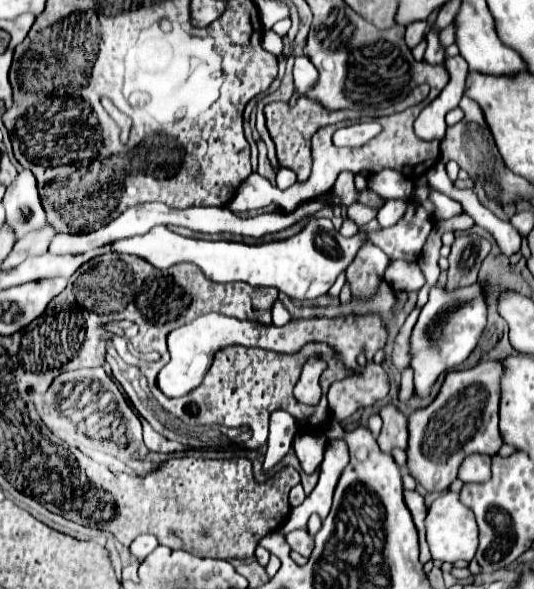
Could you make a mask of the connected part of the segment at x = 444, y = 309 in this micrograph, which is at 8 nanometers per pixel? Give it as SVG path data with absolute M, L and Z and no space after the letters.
M481 282L455 290L447 290L445 286L431 288L429 302L419 314L409 346L411 368L415 372L415 394L419 398L427 398L439 376L465 362L467 356L475 350L487 326L487 308L487 296Z

